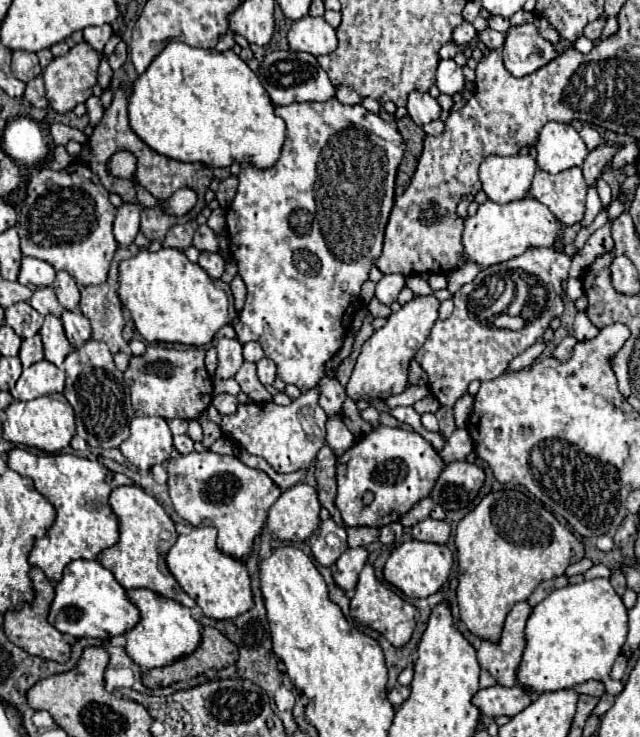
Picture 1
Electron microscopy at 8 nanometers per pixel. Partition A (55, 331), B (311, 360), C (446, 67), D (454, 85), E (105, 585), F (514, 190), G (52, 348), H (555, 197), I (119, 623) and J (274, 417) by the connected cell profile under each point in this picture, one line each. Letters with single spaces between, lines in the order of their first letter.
A G
B
C D
E I
F
H
J

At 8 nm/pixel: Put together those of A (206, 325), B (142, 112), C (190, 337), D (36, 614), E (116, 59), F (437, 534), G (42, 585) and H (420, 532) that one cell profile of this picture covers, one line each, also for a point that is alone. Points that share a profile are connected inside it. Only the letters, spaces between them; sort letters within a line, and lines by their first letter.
A C
B
D G
E
F H

